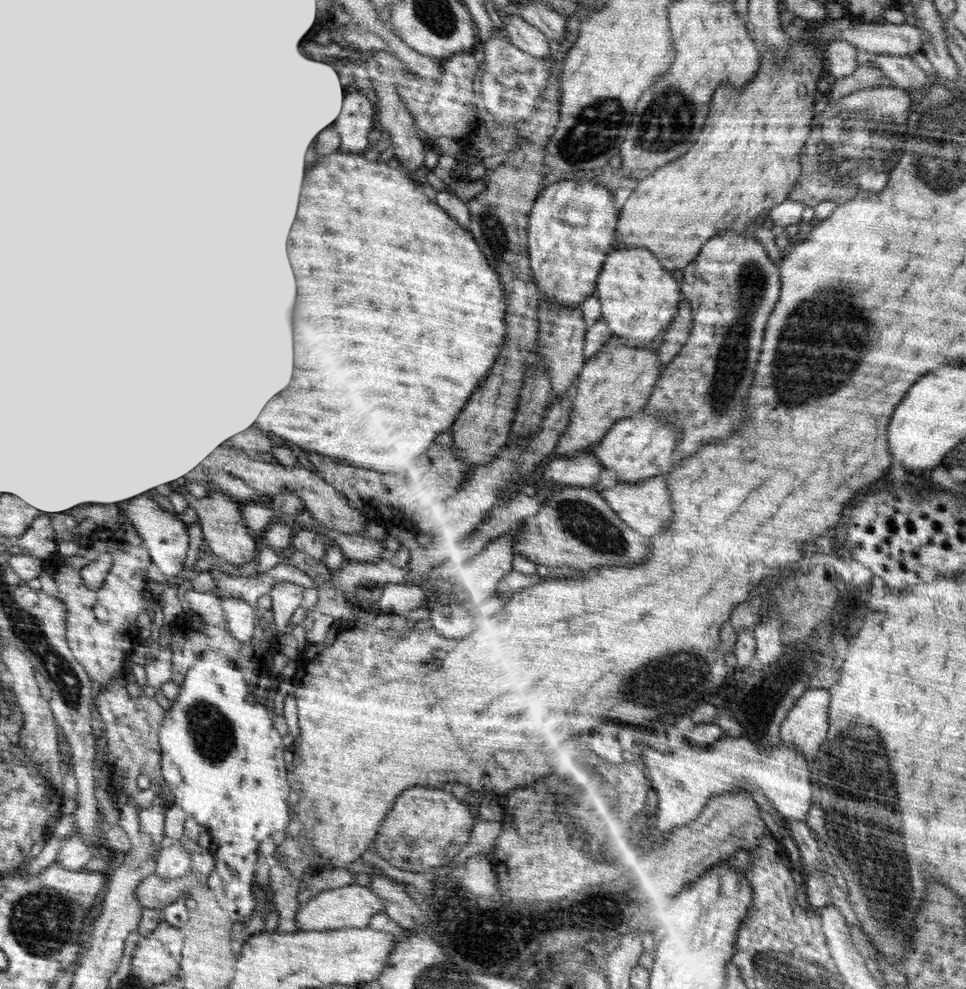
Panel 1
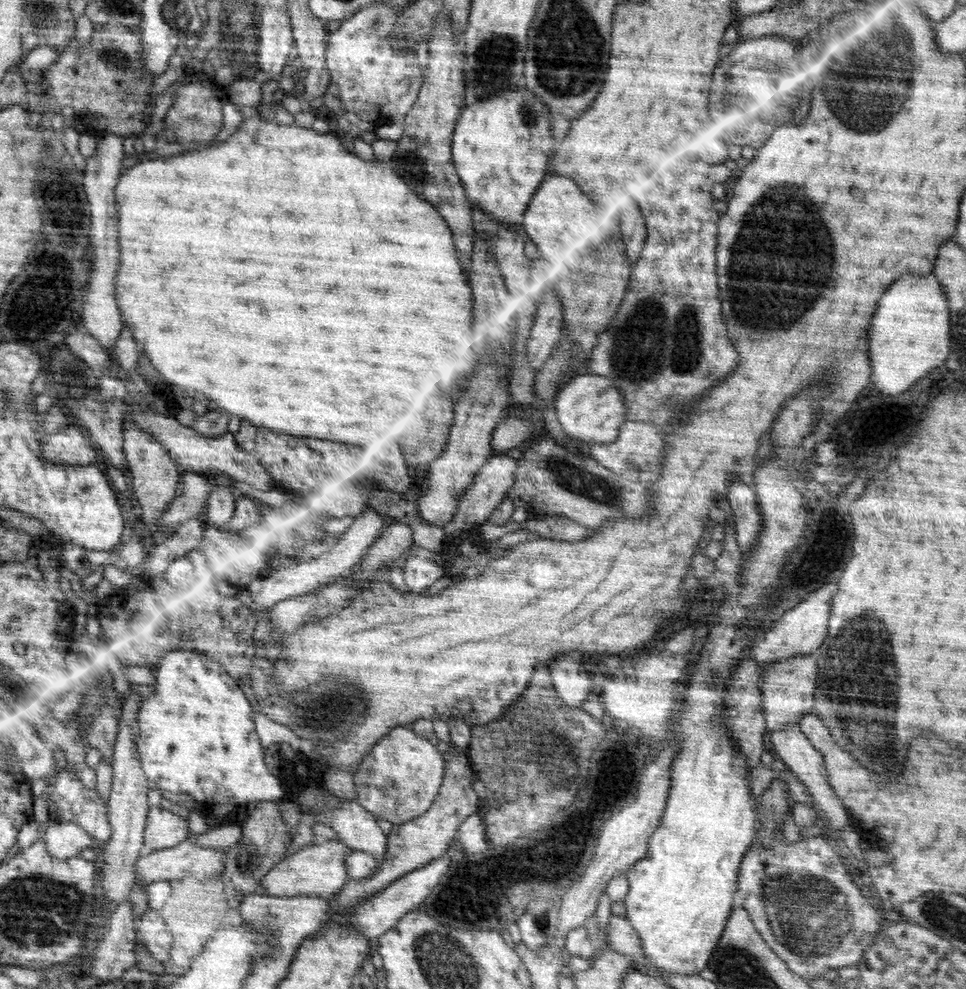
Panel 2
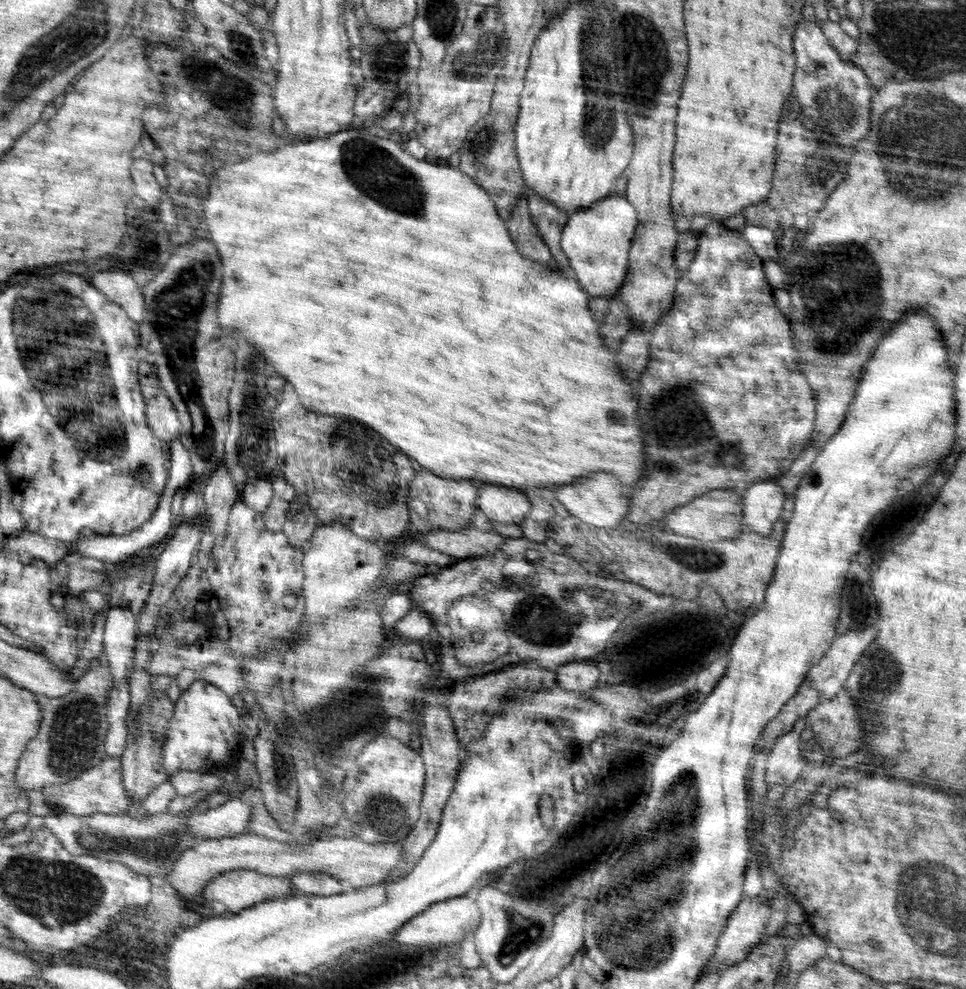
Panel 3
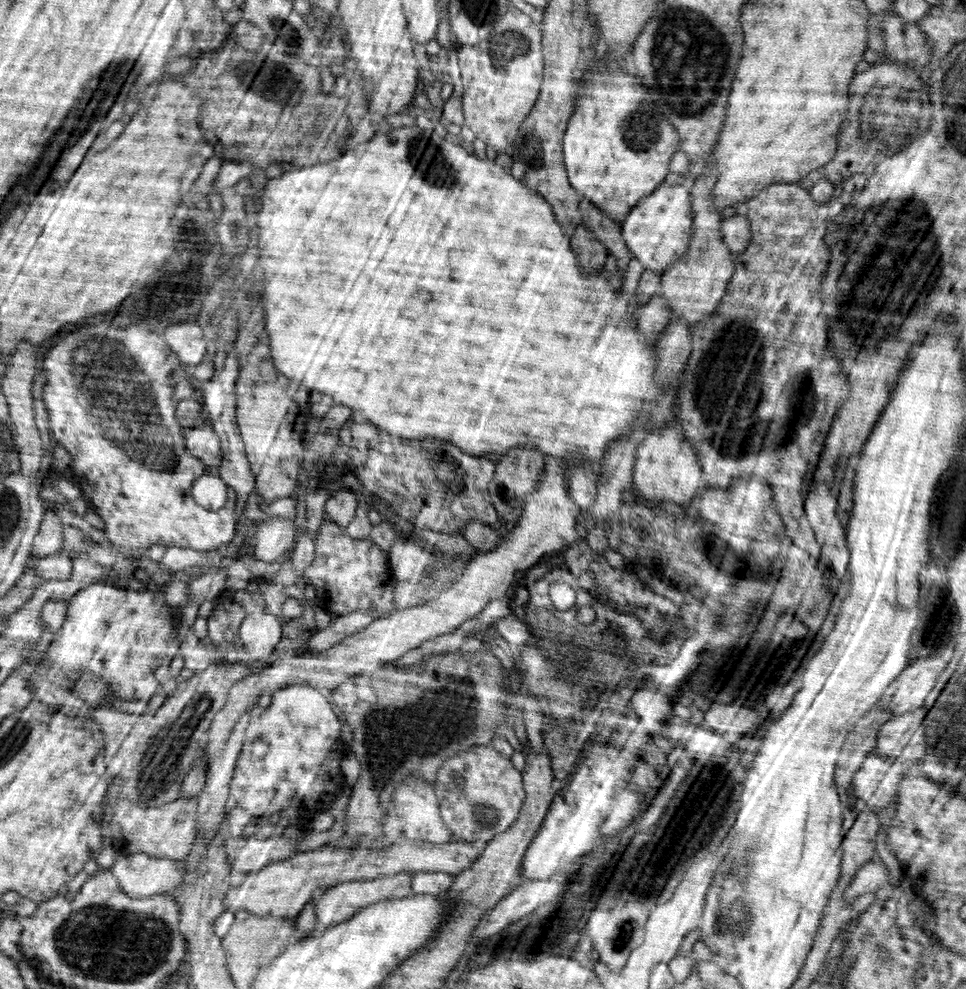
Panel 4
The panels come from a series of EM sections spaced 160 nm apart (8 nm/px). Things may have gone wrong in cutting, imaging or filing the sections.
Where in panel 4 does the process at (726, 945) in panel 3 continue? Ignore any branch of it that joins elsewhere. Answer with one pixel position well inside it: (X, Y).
(871, 877)

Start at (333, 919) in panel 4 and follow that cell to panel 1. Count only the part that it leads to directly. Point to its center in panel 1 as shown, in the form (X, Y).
(351, 907)

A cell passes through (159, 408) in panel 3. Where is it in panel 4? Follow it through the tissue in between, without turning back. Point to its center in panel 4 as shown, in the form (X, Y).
(203, 442)

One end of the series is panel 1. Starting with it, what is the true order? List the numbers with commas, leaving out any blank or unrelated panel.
1, 2, 4, 3

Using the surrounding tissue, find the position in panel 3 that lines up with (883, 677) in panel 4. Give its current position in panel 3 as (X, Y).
(801, 668)

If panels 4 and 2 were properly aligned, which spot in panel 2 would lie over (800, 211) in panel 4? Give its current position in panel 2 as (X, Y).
(693, 182)

